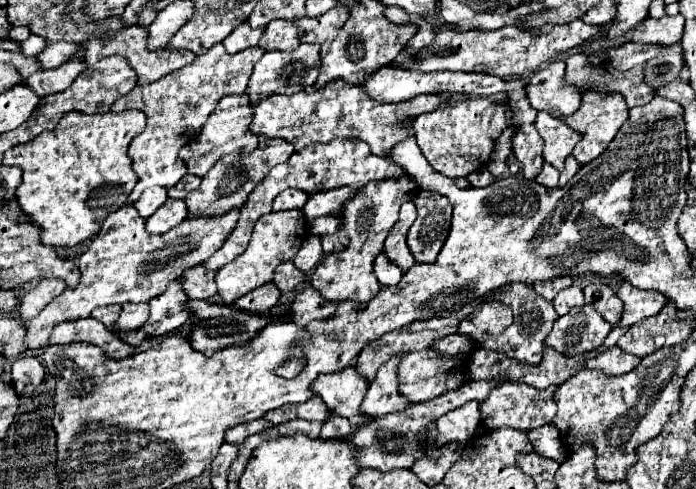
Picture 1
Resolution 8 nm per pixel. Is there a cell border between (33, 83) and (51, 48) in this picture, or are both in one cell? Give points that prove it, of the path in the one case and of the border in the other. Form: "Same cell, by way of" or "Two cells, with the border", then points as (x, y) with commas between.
Two cells, with the border (43, 69), (55, 69), (66, 61), (71, 61), (80, 52), (80, 46)

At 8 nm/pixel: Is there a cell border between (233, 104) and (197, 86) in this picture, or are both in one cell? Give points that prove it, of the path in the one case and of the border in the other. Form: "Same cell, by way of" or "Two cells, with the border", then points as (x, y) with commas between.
Two cells, with the border (199, 132), (222, 97), (245, 94)

